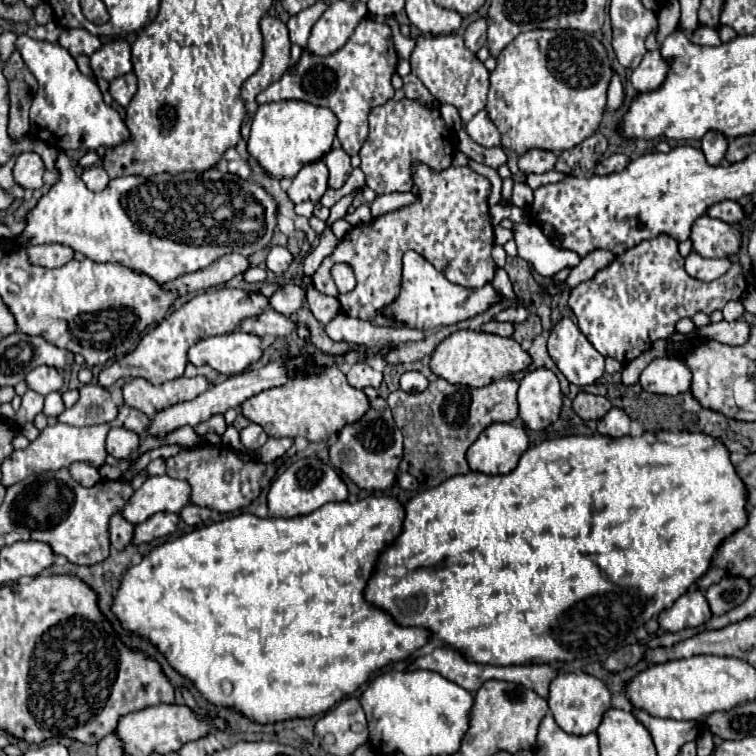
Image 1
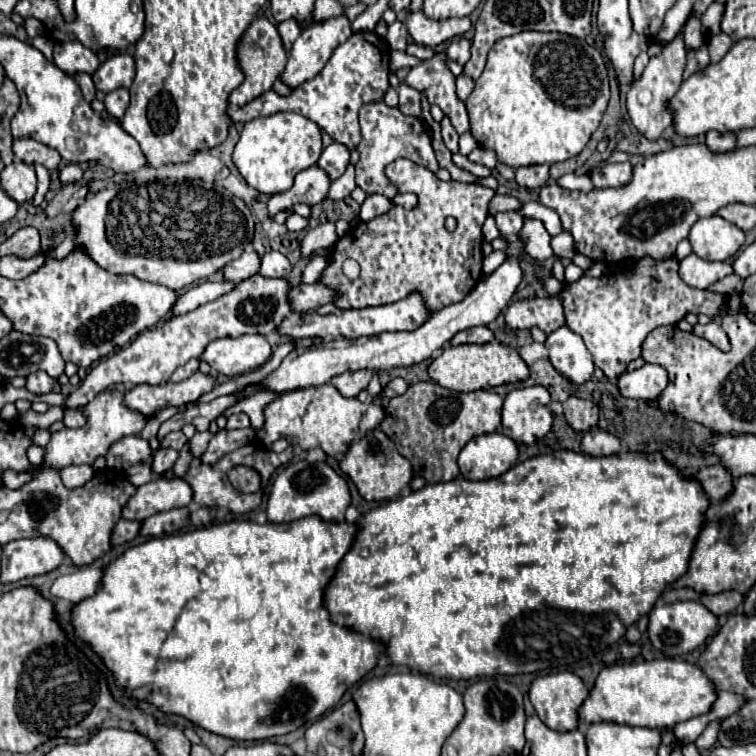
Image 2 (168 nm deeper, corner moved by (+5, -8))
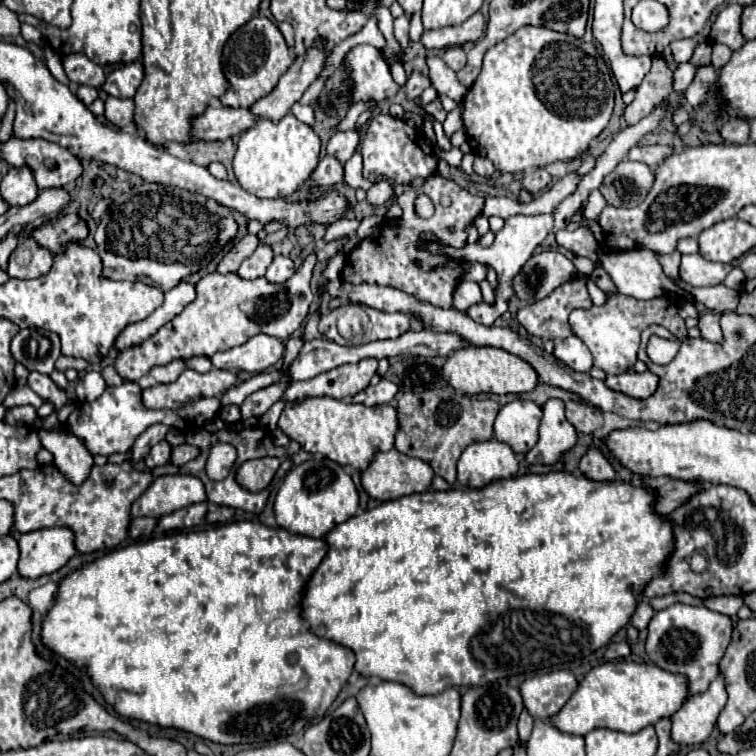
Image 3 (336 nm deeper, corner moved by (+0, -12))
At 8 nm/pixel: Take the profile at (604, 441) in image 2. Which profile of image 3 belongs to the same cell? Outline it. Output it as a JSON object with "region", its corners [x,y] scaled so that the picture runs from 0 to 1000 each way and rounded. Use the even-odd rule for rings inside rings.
{"region":[[[780,593],[772,606],[767,608],[767,622],[775,632],[780,635],[788,635],[788,638],[810,638],[815,632],[815,624],[810,619],[810,614],[804,611],[804,606],[788,595],[788,593]]]}

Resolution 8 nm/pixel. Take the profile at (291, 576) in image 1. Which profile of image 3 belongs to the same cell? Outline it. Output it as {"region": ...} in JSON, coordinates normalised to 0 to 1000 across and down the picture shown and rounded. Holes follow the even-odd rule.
{"region":[[[307,690],[278,701],[233,704],[225,709],[169,720],[101,751],[77,770],[74,791],[56,817],[53,844],[56,852],[74,868],[87,870],[103,884],[111,884],[114,878],[114,892],[119,894],[124,910],[135,918],[138,929],[146,931],[161,950],[188,952],[196,958],[209,958],[214,963],[243,966],[286,984],[354,984],[362,981],[362,976],[378,976],[407,963],[415,955],[415,947],[431,944],[468,884],[468,868],[460,857],[415,841],[397,815],[397,788],[402,772],[429,738],[431,728],[434,722],[426,712],[418,714],[397,706],[384,706],[381,701],[368,696],[354,698],[336,690]]]}

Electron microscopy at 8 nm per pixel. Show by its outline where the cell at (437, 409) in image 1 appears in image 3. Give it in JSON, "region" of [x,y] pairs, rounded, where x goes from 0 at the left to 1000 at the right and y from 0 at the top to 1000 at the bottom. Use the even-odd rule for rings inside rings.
{"region":[[[561,516],[556,521],[532,521],[526,526],[529,566],[524,574],[524,595],[556,606],[571,616],[593,640],[603,640],[603,611],[616,590],[651,579],[653,553],[661,537],[653,529],[619,526],[611,519]]]}

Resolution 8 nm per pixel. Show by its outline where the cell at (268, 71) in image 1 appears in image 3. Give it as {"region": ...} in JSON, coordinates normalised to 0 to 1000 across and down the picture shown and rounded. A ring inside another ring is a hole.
{"region":[[[336,21],[323,34],[317,34],[299,56],[294,69],[294,93],[304,116],[291,127],[291,135],[304,143],[328,143],[368,111],[368,103],[389,82],[386,66],[378,61],[368,34],[349,24]]]}

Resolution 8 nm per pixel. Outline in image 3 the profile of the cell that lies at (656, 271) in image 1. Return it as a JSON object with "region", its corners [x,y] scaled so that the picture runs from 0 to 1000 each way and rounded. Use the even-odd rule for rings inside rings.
{"region":[[[804,392],[804,399],[799,405],[783,405],[778,410],[757,410],[754,415],[754,431],[757,439],[778,458],[786,474],[786,484],[799,489],[802,495],[823,495],[836,489],[841,479],[841,466],[847,455],[847,442],[852,434],[873,429],[881,431],[899,455],[907,447],[907,429],[897,418],[894,397],[889,394],[862,394],[862,397],[841,397],[833,392]]]}

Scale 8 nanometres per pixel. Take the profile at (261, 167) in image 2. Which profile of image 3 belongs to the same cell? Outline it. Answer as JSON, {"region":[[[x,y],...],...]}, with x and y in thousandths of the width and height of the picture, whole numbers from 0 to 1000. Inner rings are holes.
{"region":[[[378,151],[368,164],[344,159],[328,169],[312,193],[310,230],[315,243],[339,262],[381,262],[415,228],[423,204],[423,183],[389,151]]]}

